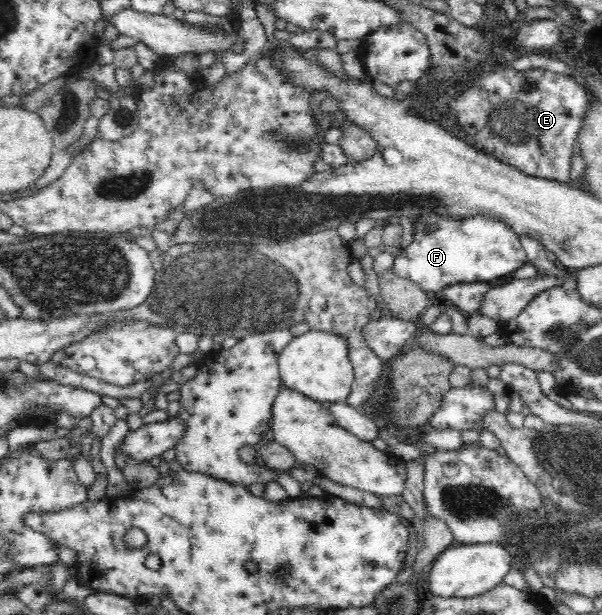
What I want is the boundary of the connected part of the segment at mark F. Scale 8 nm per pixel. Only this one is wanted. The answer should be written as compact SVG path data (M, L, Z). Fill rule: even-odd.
M427 213L413 224L413 241L395 258L392 270L399 277L418 283L426 292L441 291L454 283L507 277L528 262L520 237L494 217L475 215L459 219ZM427 225L435 225L435 230L427 232Z

